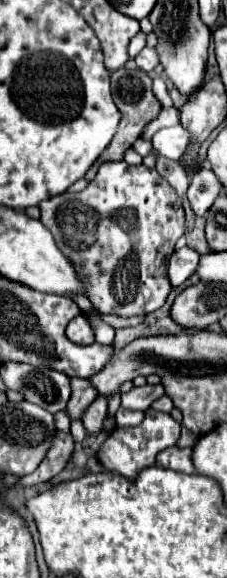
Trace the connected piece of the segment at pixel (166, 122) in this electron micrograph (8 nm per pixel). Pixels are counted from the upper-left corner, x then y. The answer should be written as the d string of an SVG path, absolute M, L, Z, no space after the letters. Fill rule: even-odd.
M163 108L163 110L159 112L159 116L157 116L151 124L147 124L147 128L143 130L143 136L141 136L141 138L151 140L153 134L159 132L161 128L165 128L165 126L175 126L175 124L179 124L179 110L177 110L177 108Z

